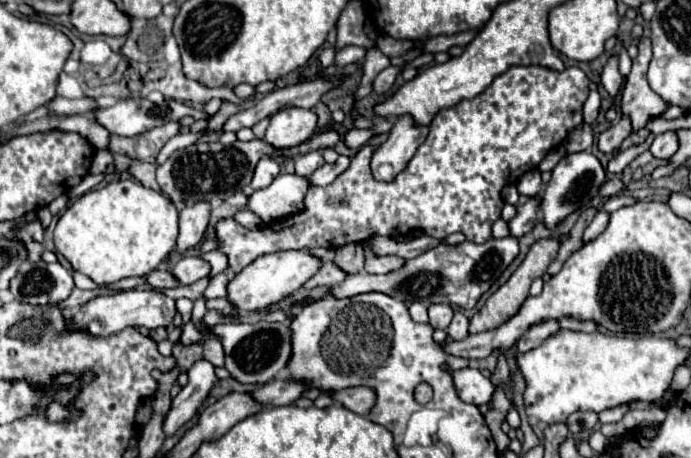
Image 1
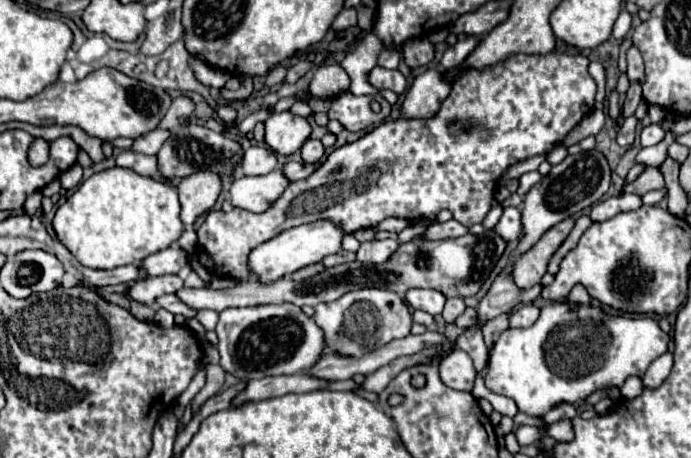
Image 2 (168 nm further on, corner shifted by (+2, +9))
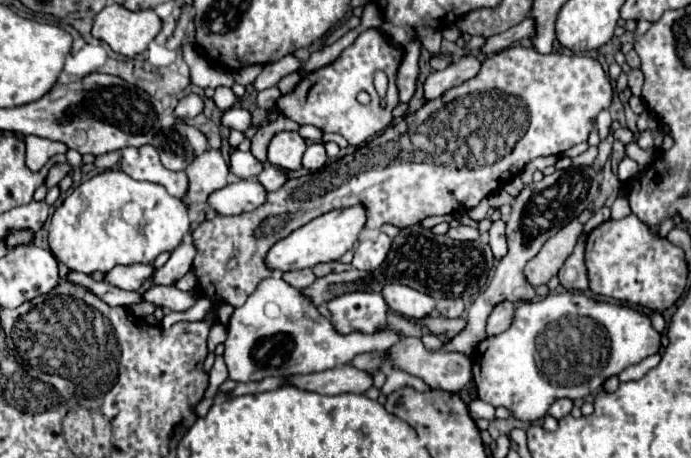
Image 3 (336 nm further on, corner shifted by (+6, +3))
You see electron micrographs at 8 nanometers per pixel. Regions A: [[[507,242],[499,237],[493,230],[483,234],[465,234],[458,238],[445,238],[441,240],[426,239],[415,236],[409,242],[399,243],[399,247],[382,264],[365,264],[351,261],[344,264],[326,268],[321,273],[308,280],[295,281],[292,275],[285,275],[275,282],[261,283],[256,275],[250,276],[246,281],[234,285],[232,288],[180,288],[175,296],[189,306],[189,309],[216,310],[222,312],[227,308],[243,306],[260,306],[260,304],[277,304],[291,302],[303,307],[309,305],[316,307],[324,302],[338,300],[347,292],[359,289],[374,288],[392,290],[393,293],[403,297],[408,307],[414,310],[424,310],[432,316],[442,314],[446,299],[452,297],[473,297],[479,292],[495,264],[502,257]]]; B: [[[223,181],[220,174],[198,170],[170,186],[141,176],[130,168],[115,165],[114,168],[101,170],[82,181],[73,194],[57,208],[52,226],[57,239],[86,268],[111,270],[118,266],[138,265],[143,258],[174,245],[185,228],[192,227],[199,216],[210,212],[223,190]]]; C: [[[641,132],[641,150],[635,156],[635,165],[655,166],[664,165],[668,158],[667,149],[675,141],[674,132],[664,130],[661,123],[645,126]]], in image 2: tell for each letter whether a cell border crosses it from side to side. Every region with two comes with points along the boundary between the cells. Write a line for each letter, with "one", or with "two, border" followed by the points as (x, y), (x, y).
A: two, border (403, 296), (411, 287), (420, 287), (436, 289), (446, 298)
B: two, border (176, 185), (177, 197), (180, 203), (179, 216), (185, 227)
C: two, border (666, 131), (663, 139), (643, 147)

